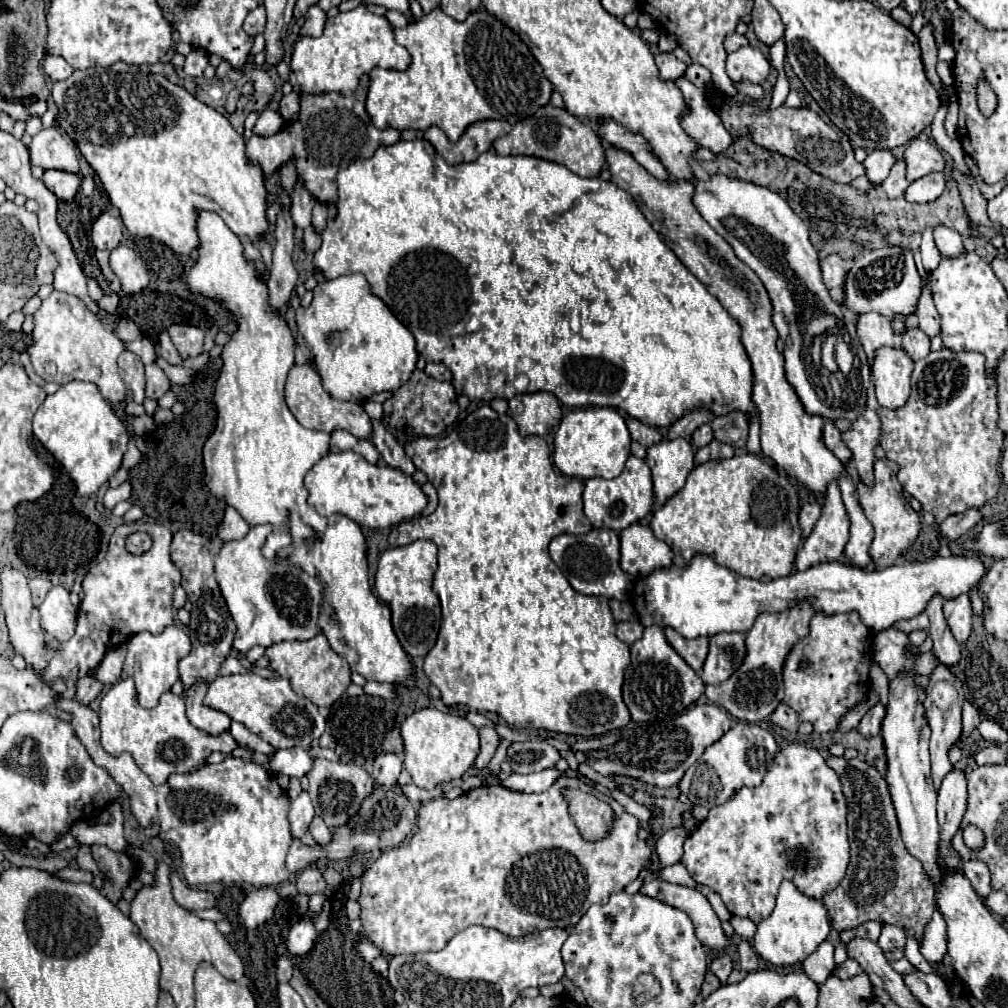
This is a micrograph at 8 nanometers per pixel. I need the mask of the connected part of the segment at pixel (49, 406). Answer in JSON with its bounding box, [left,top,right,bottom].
[33,381,127,497]

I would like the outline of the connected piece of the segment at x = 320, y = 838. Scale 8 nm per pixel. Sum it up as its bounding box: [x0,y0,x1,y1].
[309,817,331,845]

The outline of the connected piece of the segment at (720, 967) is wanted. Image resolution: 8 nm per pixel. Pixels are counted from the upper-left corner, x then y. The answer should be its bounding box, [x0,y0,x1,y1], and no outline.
[711,955,733,985]

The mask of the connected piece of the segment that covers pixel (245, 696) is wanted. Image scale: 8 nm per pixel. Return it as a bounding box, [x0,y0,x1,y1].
[203,673,325,749]

